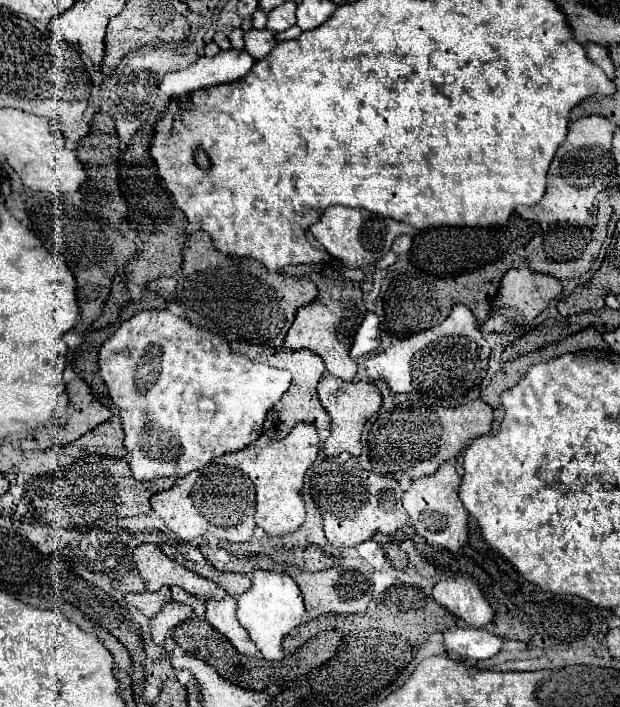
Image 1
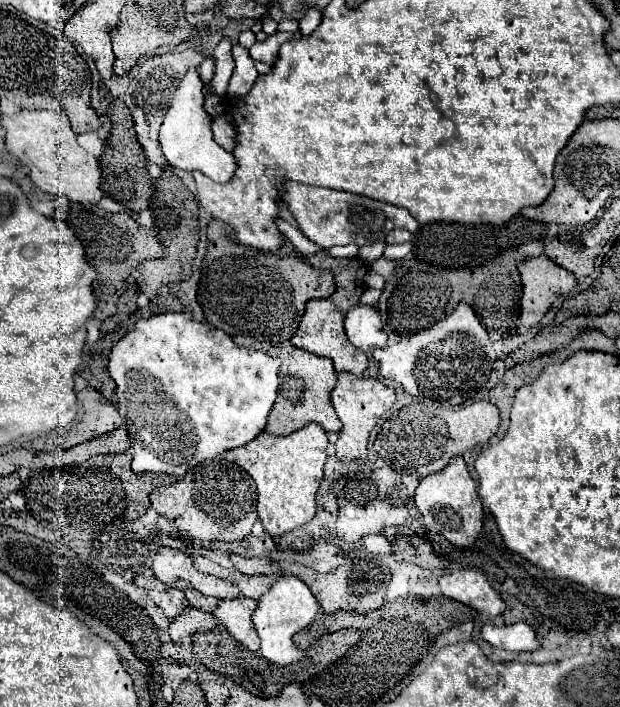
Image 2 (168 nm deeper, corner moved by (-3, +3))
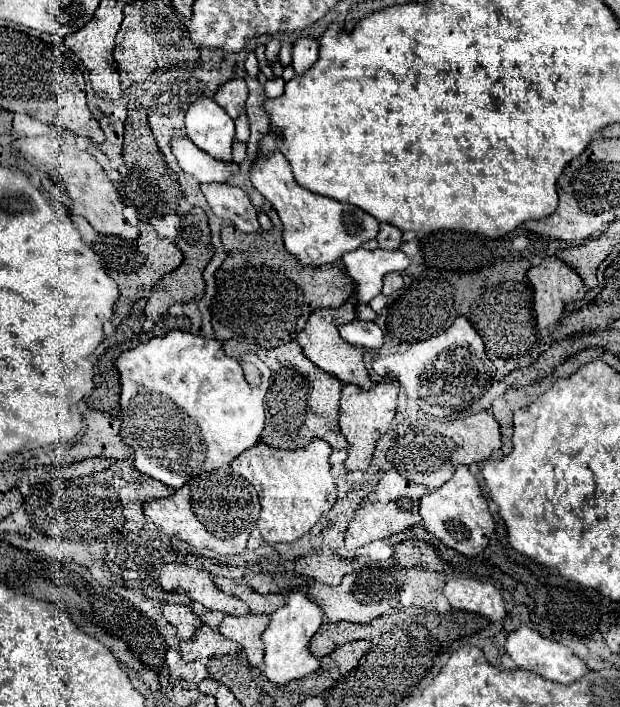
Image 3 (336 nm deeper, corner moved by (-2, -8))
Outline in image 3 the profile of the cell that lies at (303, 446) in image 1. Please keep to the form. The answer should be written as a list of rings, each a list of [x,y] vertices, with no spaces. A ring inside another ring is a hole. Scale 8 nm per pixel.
[[[314,439],[308,447],[294,451],[280,451],[266,443],[256,443],[230,463],[232,471],[242,475],[258,491],[260,515],[256,527],[268,543],[276,545],[300,539],[324,513],[328,513],[330,505],[336,503],[336,483],[328,461],[330,453],[332,447],[328,447],[324,439]]]

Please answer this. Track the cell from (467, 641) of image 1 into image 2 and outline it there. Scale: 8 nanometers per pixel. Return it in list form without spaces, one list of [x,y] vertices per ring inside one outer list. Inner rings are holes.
[[[517,622],[511,626],[493,626],[483,624],[479,630],[481,638],[493,648],[501,648],[507,652],[531,652],[537,648],[537,636],[533,628],[525,622]]]

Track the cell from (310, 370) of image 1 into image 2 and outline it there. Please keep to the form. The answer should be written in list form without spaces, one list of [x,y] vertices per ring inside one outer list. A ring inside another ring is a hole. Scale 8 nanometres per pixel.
[[[317,358],[317,366],[311,366],[311,376],[281,376],[281,388],[277,390],[277,402],[269,412],[269,422],[265,426],[265,432],[287,436],[311,422],[321,424],[327,432],[339,432],[341,420],[337,418],[329,400],[329,392],[333,390],[335,382],[337,378],[333,362],[329,358]]]

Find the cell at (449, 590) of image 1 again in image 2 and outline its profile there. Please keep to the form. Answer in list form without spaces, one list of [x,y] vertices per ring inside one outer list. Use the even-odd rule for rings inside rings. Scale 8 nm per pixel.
[[[459,570],[453,574],[443,574],[439,578],[439,586],[443,596],[489,616],[499,616],[505,610],[505,602],[491,588],[487,576],[479,570]]]

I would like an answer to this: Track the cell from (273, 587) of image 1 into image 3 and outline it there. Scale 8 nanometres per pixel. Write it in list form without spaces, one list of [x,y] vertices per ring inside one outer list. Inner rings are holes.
[[[290,593],[288,603],[270,615],[270,625],[264,631],[262,639],[266,645],[266,655],[264,655],[266,677],[272,683],[286,685],[290,681],[312,675],[320,669],[320,659],[310,653],[310,641],[318,633],[322,623],[324,623],[324,611],[312,601],[308,601],[308,597],[304,597],[302,593]]]

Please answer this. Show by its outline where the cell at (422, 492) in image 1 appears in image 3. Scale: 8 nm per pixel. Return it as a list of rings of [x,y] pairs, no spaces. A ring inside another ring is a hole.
[[[466,465],[456,467],[454,475],[450,481],[446,481],[440,489],[424,495],[420,499],[420,515],[426,523],[426,527],[448,547],[468,555],[468,557],[476,557],[478,553],[484,551],[484,547],[490,541],[490,535],[496,527],[490,511],[488,511],[488,503],[486,497],[476,481],[476,477],[468,471]]]

